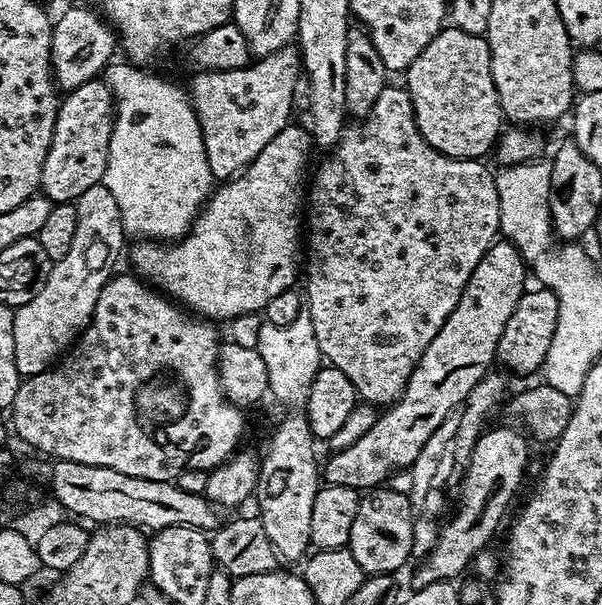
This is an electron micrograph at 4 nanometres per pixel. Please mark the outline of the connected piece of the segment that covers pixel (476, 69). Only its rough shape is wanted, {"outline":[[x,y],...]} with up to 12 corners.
{"outline":[[441,30],[410,64],[418,128],[483,159],[501,133],[487,37]]}

